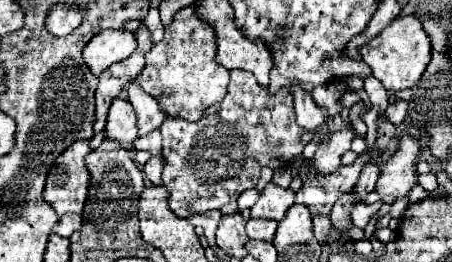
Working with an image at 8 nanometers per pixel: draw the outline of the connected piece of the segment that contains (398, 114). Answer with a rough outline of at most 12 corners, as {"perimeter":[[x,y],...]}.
{"perimeter":[[406,100],[388,104],[386,116],[402,124],[410,104]]}

